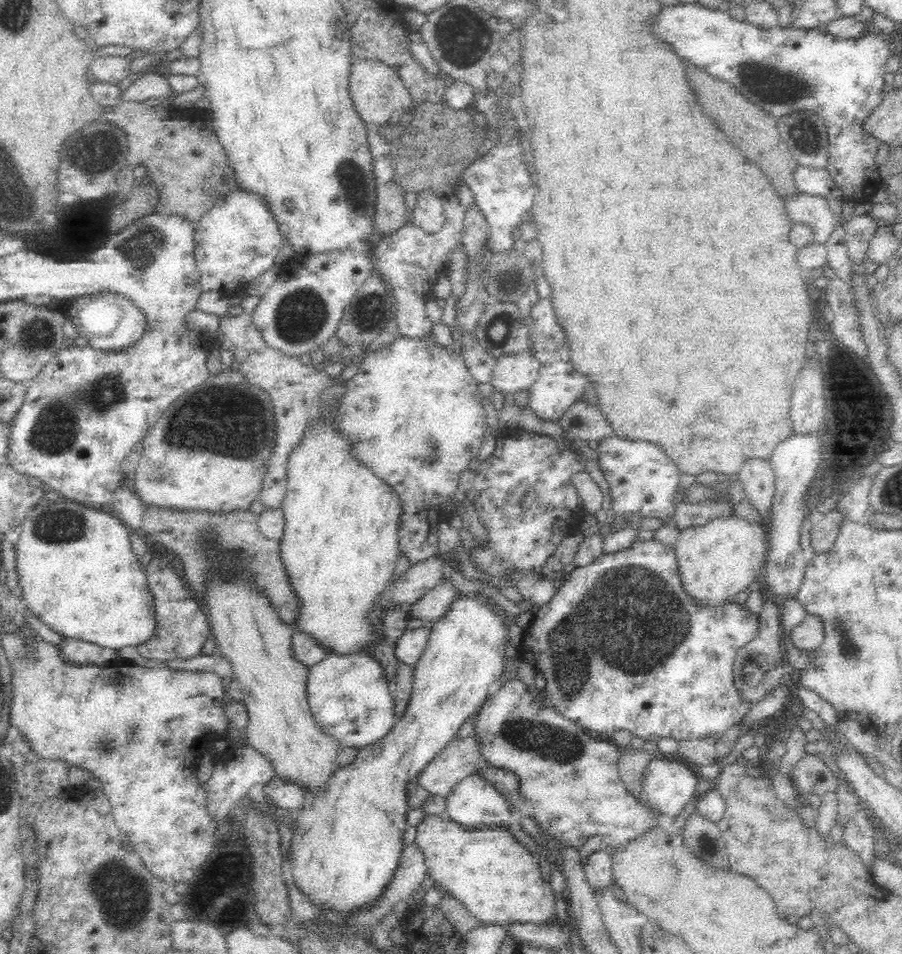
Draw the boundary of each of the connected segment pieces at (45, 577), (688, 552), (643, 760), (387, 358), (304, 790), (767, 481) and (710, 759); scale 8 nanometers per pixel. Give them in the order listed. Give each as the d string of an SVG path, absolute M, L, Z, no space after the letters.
M59 498L58 502L44 501L38 508L33 508L35 515L22 520L23 531L19 536L17 545L15 545L15 553L17 554L17 572L21 578L21 588L23 591L23 598L27 602L27 608L32 610L34 615L39 618L45 625L57 631L60 635L66 638L74 639L76 634L80 634L84 640L103 646L104 648L111 648L115 651L119 651L125 646L138 646L148 642L150 638L155 635L156 629L158 629L157 614L155 607L155 593L148 582L147 566L144 567L140 563L140 557L138 557L134 550L132 550L132 544L130 544L130 528L123 522L121 518L118 518L111 509L96 510L96 508L88 508L84 504L78 504L78 502L70 502L67 498Z
M736 513L718 516L706 524L694 524L680 528L675 543L677 563L687 593L700 602L722 604L745 590L754 578L769 553L769 525L754 520L744 520Z
M632 745L620 748L618 771L621 780L625 783L625 787L632 794L641 794L642 774L650 759L654 754L647 752L644 747L632 748Z
M432 332L424 334L420 337L401 337L392 339L383 339L377 343L372 350L366 355L366 358L360 362L360 368L354 377L348 381L348 394L344 396L344 402L342 402L342 408L339 414L341 417L339 424L353 440L353 451L357 454L358 458L361 458L366 466L370 466L372 471L378 474L378 477L389 482L392 488L396 489L396 492L401 496L402 502L404 502L404 512L401 516L401 525L398 529L399 534L399 548L407 555L409 562L420 562L426 558L434 558L439 553L436 548L436 538L434 538L434 530L436 530L436 524L428 524L426 518L430 518L430 510L444 510L444 505L440 504L442 498L446 498L448 494L455 492L459 484L459 474L463 470L468 468L470 460L479 452L481 441L483 439L486 424L485 424L485 400L483 399L481 392L477 388L477 380L470 375L468 367L465 366L464 358L455 357L452 350L449 348L442 348L435 340L435 336Z
M276 774L264 784L264 796L268 797L277 806L295 811L306 804L310 792L311 784L292 780L285 774Z
M750 458L740 466L736 479L743 485L741 495L749 497L751 504L762 516L767 514L772 505L772 492L775 490L775 473L771 462L764 458Z
M711 734L696 736L696 738L680 738L677 753L687 762L692 762L700 767L717 762L720 755L718 739Z

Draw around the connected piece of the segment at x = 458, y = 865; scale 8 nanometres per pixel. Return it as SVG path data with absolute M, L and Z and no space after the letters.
M426 815L417 825L416 843L425 854L426 867L431 872L435 886L441 891L445 889L451 892L477 920L502 925L508 922L528 921L538 925L556 922L558 895L552 890L552 882L544 880L550 876L542 876L540 860L524 844L520 844L520 840L516 840L512 830L518 828L508 825L464 827L462 823L446 816Z

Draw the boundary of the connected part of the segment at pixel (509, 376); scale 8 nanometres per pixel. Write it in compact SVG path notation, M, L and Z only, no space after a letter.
M532 344L526 351L502 354L495 363L491 384L499 392L512 395L528 386L539 376L541 363Z

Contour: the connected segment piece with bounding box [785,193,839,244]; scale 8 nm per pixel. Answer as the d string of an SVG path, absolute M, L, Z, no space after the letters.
M800 193L785 201L785 207L794 223L800 222L812 228L815 241L824 244L838 224L838 219L828 207L828 200L818 195Z

